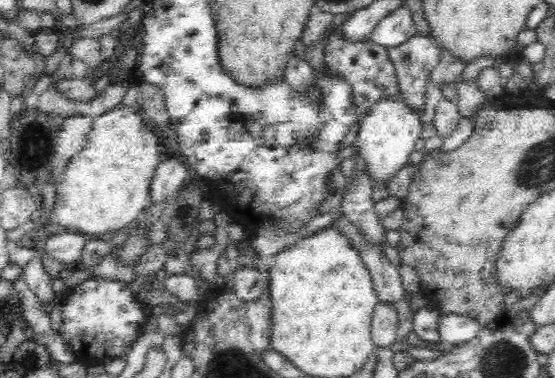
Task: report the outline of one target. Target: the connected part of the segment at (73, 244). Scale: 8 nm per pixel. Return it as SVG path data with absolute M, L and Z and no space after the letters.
M67 230L54 232L54 235L49 236L45 242L43 252L47 252L66 267L72 267L81 258L87 241L87 238L79 232L67 232Z

